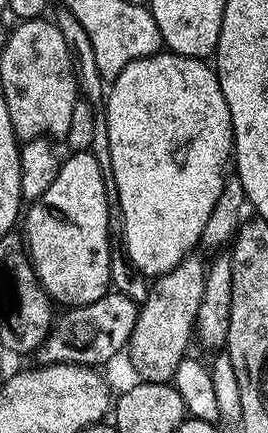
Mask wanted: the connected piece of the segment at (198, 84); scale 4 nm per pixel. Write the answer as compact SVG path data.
M159 51L152 57L130 61L124 71L115 81L109 82L108 92L104 97L106 110L104 116L107 121L108 144L111 147L112 174L115 175L116 191L120 199L120 211L124 223L124 239L126 240L126 253L130 257L134 268L147 279L160 277L162 274L172 271L184 258L199 248L204 223L208 223L208 215L212 215L212 207L216 207L216 199L220 199L222 182L228 176L228 166L232 161L234 152L234 128L232 127L232 115L228 111L228 103L224 99L224 91L220 91L218 74L205 60L197 57L185 57L179 53Z

